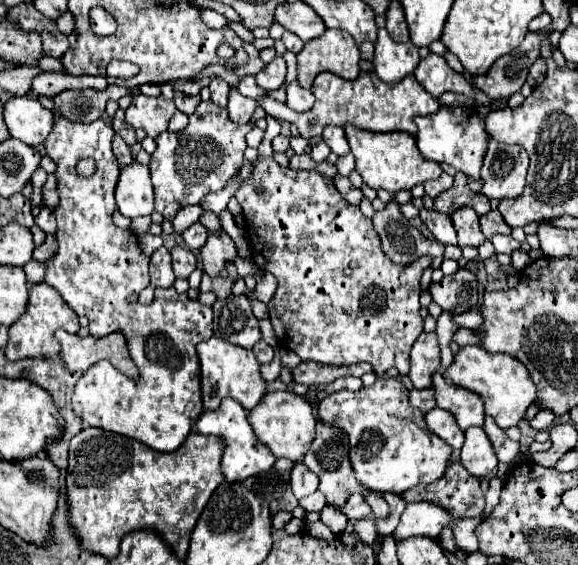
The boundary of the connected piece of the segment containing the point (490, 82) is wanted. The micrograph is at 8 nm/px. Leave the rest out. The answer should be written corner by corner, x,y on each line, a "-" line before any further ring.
527,33
519,47
493,63
487,75
481,77
479,89
489,97
509,97
517,93
525,83
529,67
539,57
541,39
539,33

